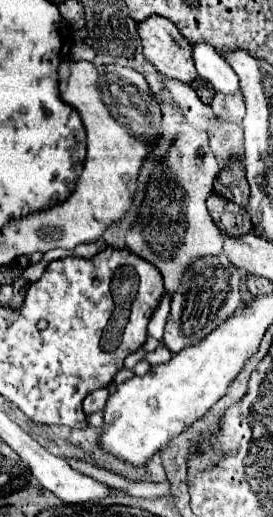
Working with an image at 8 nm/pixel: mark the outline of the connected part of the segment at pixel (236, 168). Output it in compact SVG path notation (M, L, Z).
M230 158L226 162L226 166L220 170L220 174L214 180L214 190L220 196L240 206L246 206L250 190L248 190L248 180L244 174L244 164L240 158Z

